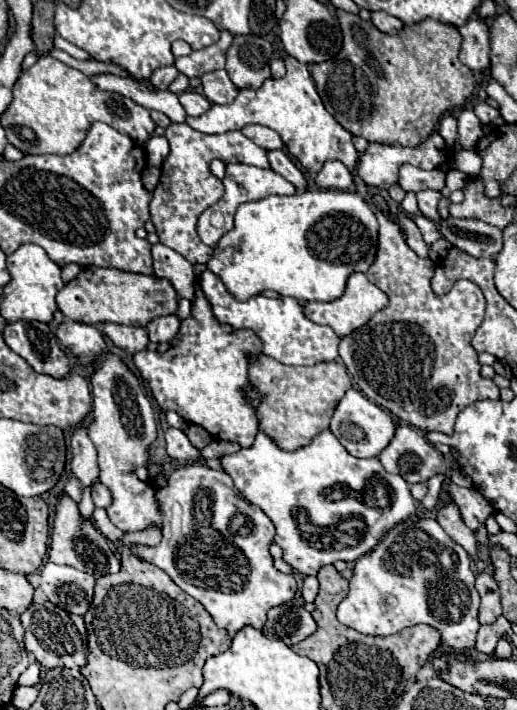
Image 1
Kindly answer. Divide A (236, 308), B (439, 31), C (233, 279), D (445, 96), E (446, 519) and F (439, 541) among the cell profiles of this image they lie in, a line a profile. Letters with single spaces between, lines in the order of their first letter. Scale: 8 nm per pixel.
A
B D
C
E
F

